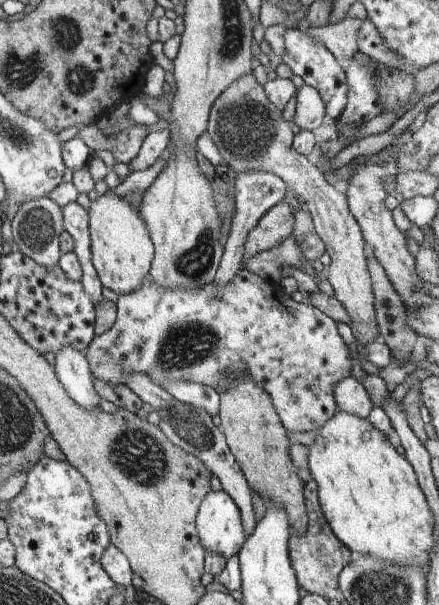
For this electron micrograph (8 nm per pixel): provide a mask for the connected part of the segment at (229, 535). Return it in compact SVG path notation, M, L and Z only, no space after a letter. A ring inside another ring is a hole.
M224 490L205 496L197 512L196 525L201 544L226 558L237 555L248 538L241 509Z

